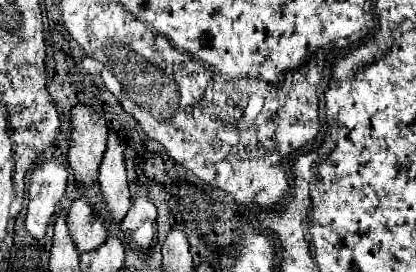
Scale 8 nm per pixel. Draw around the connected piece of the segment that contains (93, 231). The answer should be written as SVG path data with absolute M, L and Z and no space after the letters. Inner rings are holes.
M77 199L69 207L69 233L73 235L79 253L93 251L107 239L103 217L97 215L85 199Z

